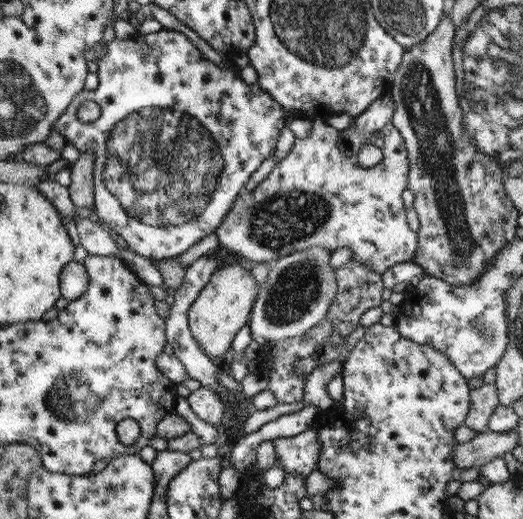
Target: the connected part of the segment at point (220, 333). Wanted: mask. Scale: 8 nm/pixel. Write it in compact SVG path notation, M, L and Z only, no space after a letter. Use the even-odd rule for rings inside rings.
M223 266L211 276L210 282L190 305L189 327L202 351L212 360L225 361L231 354L232 342L238 330L249 323L251 304L257 298L257 281L251 272L239 266Z

